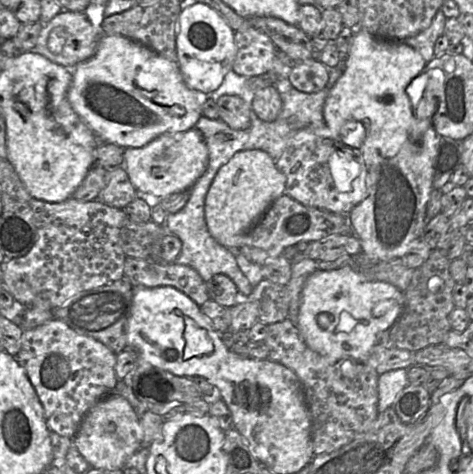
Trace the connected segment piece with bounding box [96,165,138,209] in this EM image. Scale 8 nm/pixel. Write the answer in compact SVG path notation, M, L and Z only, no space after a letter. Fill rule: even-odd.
M123 165L109 169L108 181L97 200L106 205L123 209L138 195Z

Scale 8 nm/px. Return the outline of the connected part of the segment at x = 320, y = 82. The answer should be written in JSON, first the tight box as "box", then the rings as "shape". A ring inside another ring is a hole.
{"box":[289,59,328,92],"shape":[[[308,59],[303,62],[294,62],[294,66],[290,68],[289,80],[300,92],[319,92],[328,81],[328,69],[319,60]]]}

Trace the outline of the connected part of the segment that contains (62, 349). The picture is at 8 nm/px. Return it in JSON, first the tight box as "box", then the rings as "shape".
{"box":[16,319,118,439],"shape":[[[60,319],[39,325],[30,330],[23,330],[22,346],[16,356],[25,369],[38,398],[43,406],[47,426],[50,431],[73,439],[87,412],[102,398],[111,394],[118,382],[115,373],[116,354],[103,343],[77,333]]]}

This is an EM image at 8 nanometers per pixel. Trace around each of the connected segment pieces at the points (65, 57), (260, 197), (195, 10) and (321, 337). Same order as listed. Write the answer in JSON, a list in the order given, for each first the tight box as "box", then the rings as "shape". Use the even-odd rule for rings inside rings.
[{"box":[30,10,102,68],"shape":[[[62,10],[43,24],[37,42],[30,52],[39,53],[66,68],[74,68],[78,63],[94,55],[102,34],[102,31],[96,30],[84,12]]]},{"box":[205,150,286,252],"shape":[[[244,150],[224,164],[217,172],[206,196],[205,218],[211,236],[222,246],[236,252],[243,245],[243,239],[261,220],[273,202],[285,194],[286,178],[277,168],[276,161],[262,150]]]},{"box":[176,3,236,94],"shape":[[[195,3],[181,11],[177,27],[176,52],[185,84],[192,90],[209,94],[217,90],[236,58],[235,31],[210,6]]]},{"box":[296,265,404,363],"shape":[[[350,265],[330,271],[318,269],[303,286],[296,327],[307,346],[320,355],[364,363],[378,334],[394,325],[404,303],[404,292],[390,283],[368,280]]]}]

